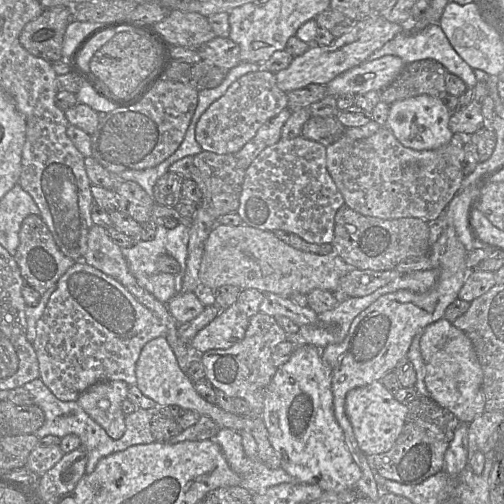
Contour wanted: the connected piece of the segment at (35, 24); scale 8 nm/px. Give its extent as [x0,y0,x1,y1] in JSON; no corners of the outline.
[20,7,70,63]

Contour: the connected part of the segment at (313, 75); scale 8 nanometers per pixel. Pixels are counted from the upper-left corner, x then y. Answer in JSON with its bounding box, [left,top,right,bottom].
[275,14,404,93]

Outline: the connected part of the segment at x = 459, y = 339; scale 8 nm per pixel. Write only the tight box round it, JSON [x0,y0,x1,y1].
[420,318,485,424]

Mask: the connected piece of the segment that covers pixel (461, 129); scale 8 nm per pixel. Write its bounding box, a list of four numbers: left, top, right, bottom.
[449,81,487,135]

